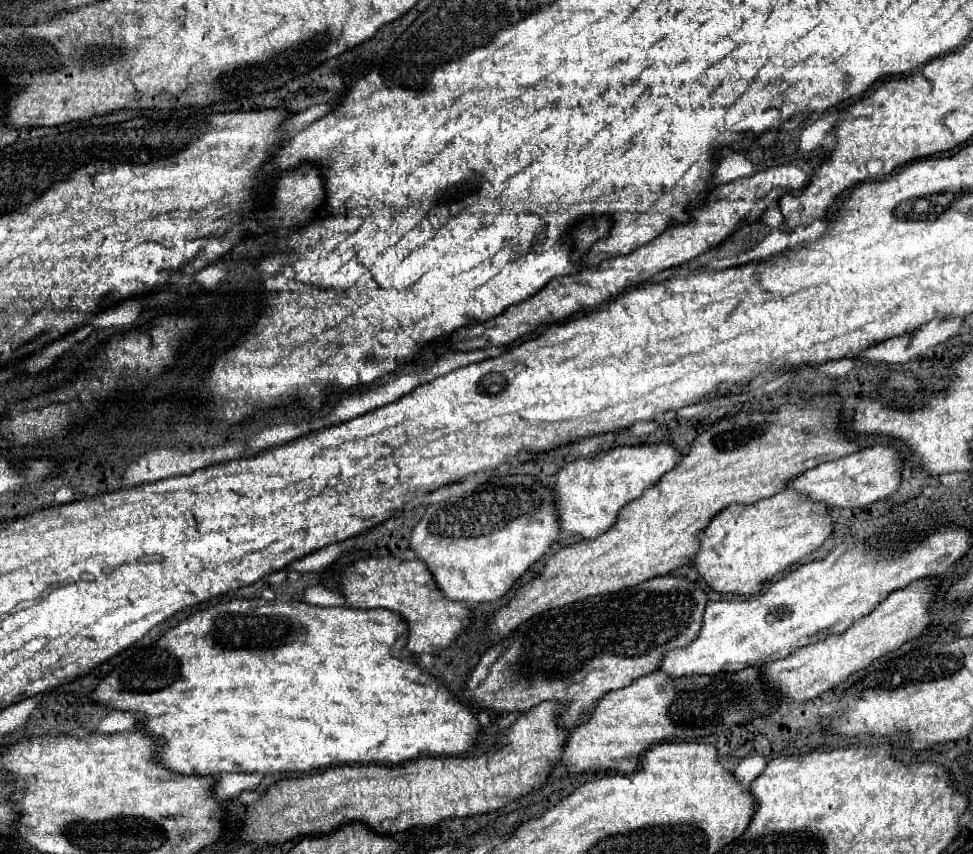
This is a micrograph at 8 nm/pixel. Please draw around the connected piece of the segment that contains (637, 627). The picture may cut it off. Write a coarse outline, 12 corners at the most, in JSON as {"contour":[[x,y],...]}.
{"contour":[[657,576],[523,622],[465,698],[495,712],[607,692],[699,636],[701,578]]}

